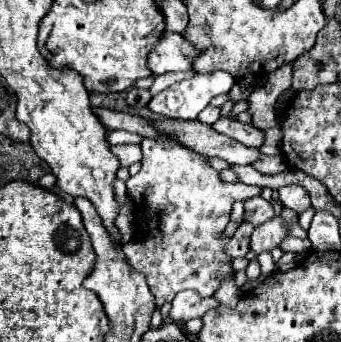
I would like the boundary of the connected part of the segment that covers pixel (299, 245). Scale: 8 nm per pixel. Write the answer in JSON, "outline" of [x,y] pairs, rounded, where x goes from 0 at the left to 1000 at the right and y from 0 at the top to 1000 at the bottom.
{"outline":[[[842,693],[842,699],[830,699],[830,722],[818,722],[830,740],[836,734],[853,734],[853,740],[889,740],[889,734],[906,734],[912,722],[906,722],[906,705],[894,699],[871,699],[871,693]]]}

